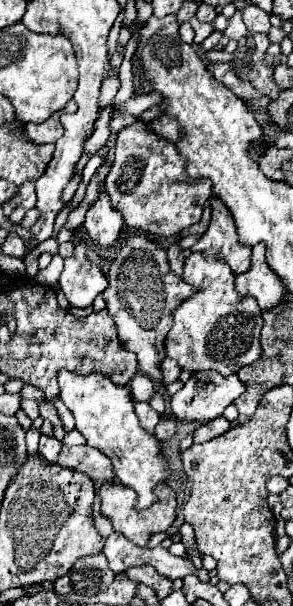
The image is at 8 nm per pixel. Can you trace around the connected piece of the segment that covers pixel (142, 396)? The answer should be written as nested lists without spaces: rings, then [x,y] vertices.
[[[137,374],[130,384],[131,395],[136,402],[149,402],[155,392],[153,381],[144,374]]]

